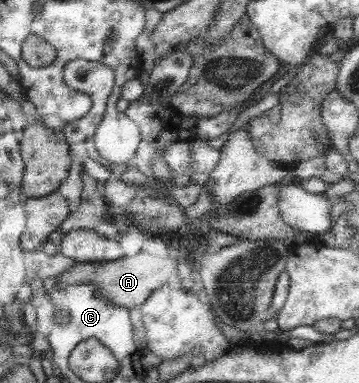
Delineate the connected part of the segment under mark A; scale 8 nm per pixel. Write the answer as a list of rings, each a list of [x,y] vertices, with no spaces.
[[[139,252],[131,258],[118,258],[114,261],[100,263],[75,263],[71,268],[59,272],[55,276],[55,285],[59,289],[79,284],[89,284],[95,287],[99,295],[103,295],[109,303],[122,306],[127,310],[139,307],[154,290],[165,286],[171,276],[177,272],[177,262],[173,258],[157,258],[147,252]]]

